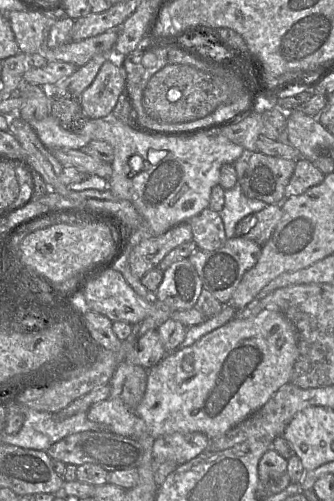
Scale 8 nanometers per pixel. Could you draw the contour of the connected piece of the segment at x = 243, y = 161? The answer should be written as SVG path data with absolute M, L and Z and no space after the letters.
M247 154L235 161L233 166L237 173L237 183L233 188L225 190L225 203L220 211L227 239L236 236L235 229L239 221L268 206L266 202L248 198L242 190L242 179L248 168Z

